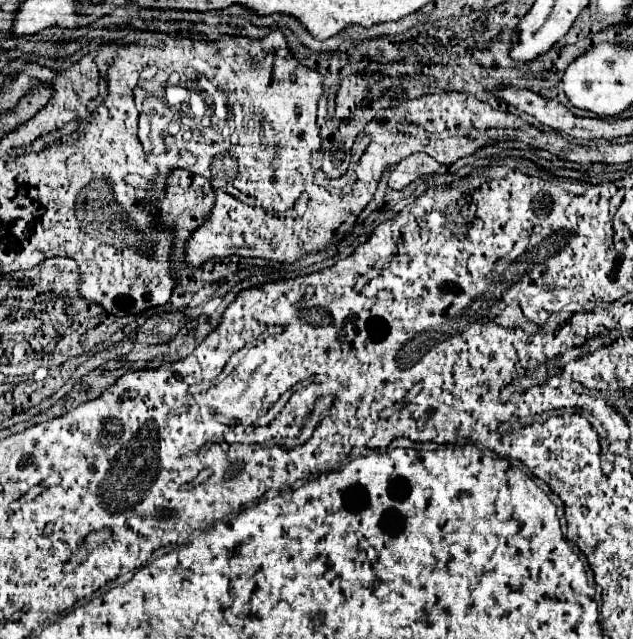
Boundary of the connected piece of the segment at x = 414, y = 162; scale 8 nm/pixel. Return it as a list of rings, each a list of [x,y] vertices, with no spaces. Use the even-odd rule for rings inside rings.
[[[413,153],[405,157],[401,163],[395,165],[395,169],[389,175],[389,189],[403,189],[409,185],[413,179],[425,175],[425,173],[435,173],[439,169],[439,163],[427,155],[427,153]]]

